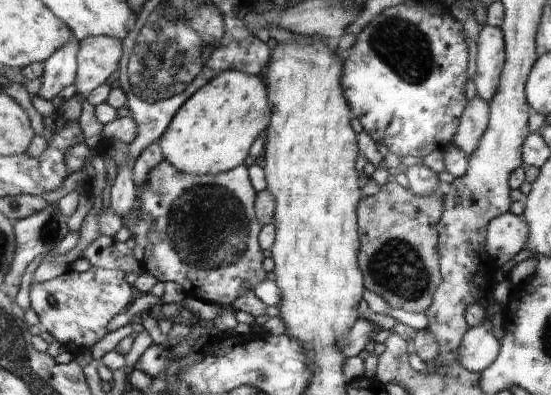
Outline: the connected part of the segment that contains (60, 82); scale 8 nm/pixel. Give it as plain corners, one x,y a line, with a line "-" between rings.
73,38
67,46
63,46
59,52
55,52
55,56
47,60
43,86
39,92
43,98
53,100
69,86
76,84
79,79
81,46
82,41

